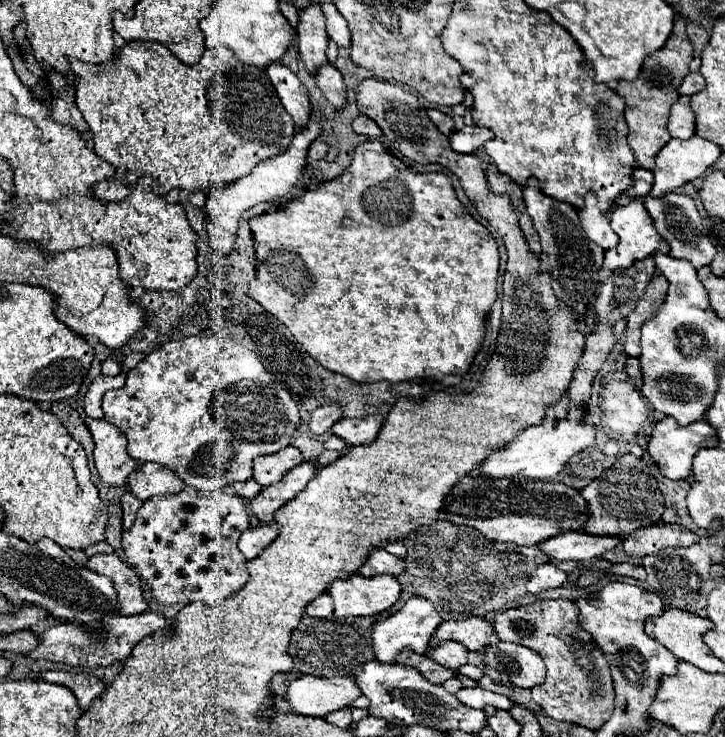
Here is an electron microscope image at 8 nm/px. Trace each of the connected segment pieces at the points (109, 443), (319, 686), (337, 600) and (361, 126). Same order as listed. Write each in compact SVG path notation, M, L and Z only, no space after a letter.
M86 417L86 425L88 425L88 429L90 429L90 433L92 433L92 439L94 439L94 443L96 443L94 461L96 461L96 469L98 469L98 473L100 473L102 481L108 483L108 485L126 485L126 477L128 477L130 473L134 473L134 469L140 465L138 461L130 459L130 455L126 453L126 435L124 435L118 427L106 423L104 419L96 421L96 419Z
M302 675L288 685L286 701L290 709L306 717L324 717L326 713L350 707L360 697L352 677L314 677Z
M352 573L348 579L336 579L328 593L334 601L336 617L376 615L390 609L398 601L400 583L390 575L362 577Z
M358 115L354 121L352 121L352 129L360 135L366 135L366 137L380 137L382 131L378 129L378 125L374 121L370 121L366 115Z

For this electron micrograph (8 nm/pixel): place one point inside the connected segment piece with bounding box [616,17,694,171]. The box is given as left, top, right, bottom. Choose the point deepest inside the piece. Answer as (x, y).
(648, 98)

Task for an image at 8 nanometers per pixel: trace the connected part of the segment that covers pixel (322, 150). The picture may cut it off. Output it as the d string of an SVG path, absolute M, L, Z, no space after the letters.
M318 139L318 141L314 141L314 145L310 145L310 153L308 153L308 159L306 161L308 163L314 163L318 159L324 159L326 153L328 153L328 145L322 139Z

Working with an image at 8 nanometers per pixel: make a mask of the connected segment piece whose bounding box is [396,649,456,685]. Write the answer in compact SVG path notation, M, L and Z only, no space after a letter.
M402 649L402 653L398 653L396 657L398 663L404 663L408 667L414 667L418 669L430 683L444 683L446 679L454 677L456 671L452 669L442 669L442 665L438 665L436 661L432 661L428 655L418 655L418 653L412 653L412 649Z

